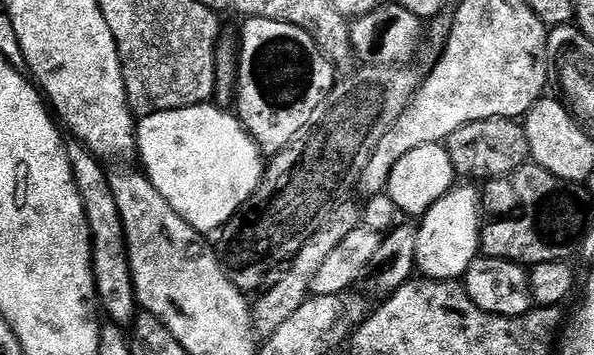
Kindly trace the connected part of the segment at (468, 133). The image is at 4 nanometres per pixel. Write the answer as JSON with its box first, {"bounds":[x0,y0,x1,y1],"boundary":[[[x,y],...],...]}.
{"bounds":[445,119,529,181],"boundary":[[[486,119],[465,125],[457,129],[445,141],[449,161],[453,161],[456,176],[471,181],[483,179],[490,181],[499,179],[502,175],[513,173],[524,166],[529,159],[529,141],[525,137],[522,126],[513,119]]]}

